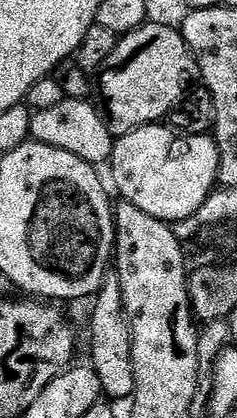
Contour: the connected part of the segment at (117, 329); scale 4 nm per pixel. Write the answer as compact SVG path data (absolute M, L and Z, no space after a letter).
M109 273L103 278L103 283L99 287L99 292L93 296L92 303L95 304L91 307L91 359L89 359L89 366L97 373L103 394L108 400L130 400L135 393L133 341L131 340L131 326L123 311L121 281L114 273Z

